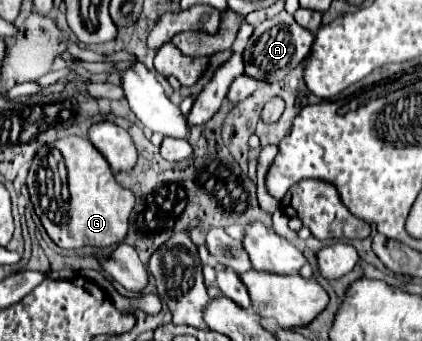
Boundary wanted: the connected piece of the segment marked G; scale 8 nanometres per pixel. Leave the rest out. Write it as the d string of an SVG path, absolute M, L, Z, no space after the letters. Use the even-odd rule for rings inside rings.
M67 136L45 146L43 152L37 150L29 168L27 190L49 238L61 248L103 248L121 242L135 204L133 192L117 184L103 154L81 136ZM53 148L59 150L59 156L49 154ZM61 192L69 192L69 196L63 198Z

